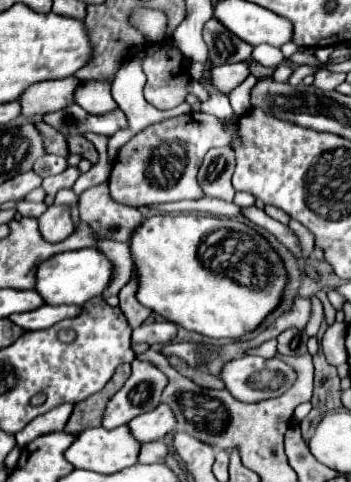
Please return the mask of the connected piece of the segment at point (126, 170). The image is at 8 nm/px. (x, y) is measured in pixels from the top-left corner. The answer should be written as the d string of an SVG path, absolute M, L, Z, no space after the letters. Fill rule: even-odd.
M192 112L154 123L146 127L144 131L136 133L118 151L118 157L114 161L114 167L108 179L110 197L130 207L170 203L170 201L182 201L182 199L202 199L204 193L200 191L200 185L196 181L198 167L208 149L226 147L231 144L231 139L231 135L225 131L220 120L202 112ZM176 141L180 143L178 145L180 151L184 149L182 155L170 155L166 159L160 159L160 157L156 159L156 153L160 153L166 147L174 147Z

